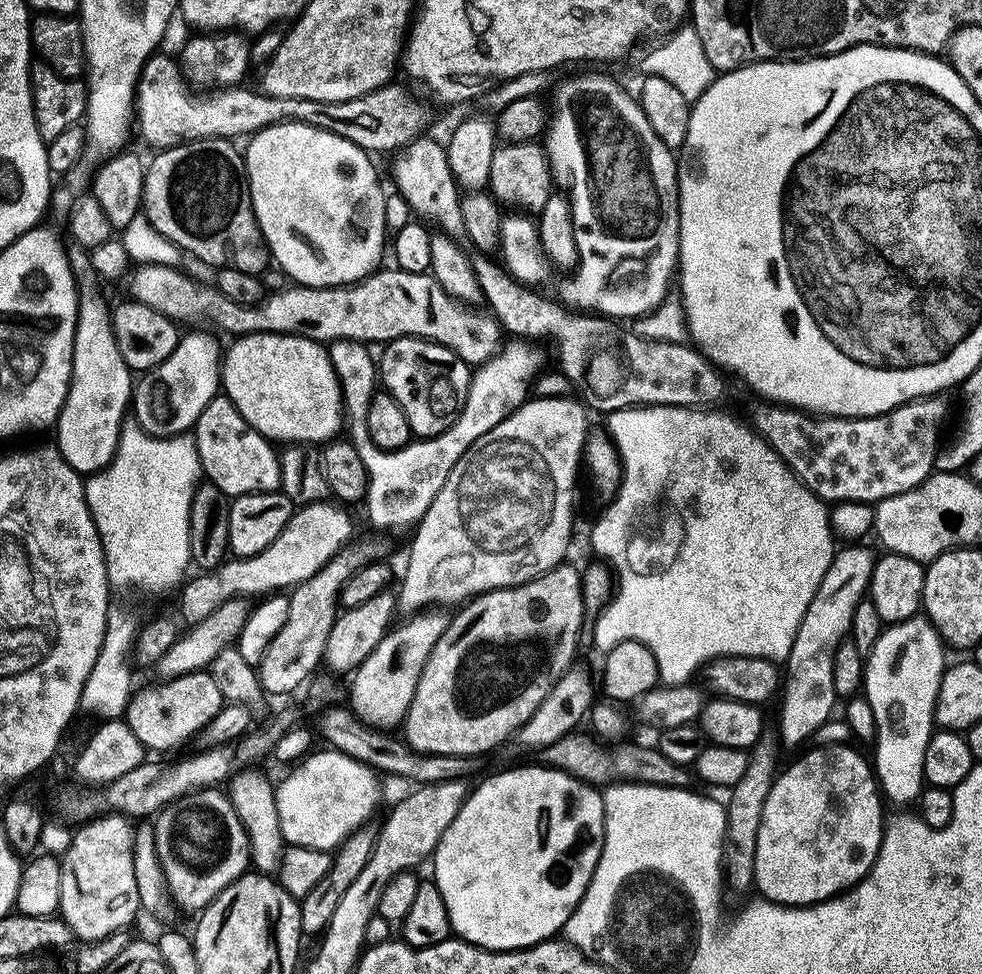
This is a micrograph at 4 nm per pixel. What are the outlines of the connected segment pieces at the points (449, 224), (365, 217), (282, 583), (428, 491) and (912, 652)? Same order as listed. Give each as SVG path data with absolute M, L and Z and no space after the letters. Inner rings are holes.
M421 138L408 145L395 157L396 165L392 176L396 179L396 188L404 195L404 200L425 221L433 220L443 235L460 242L466 237L466 226L462 222L460 201L462 194L451 170L445 145L436 140ZM428 219L428 220L427 220Z
M279 124L273 128L267 128L256 133L247 141L246 163L248 165L248 185L252 191L252 201L256 217L260 223L260 229L264 240L268 244L271 259L280 263L280 268L289 276L293 285L301 288L347 288L349 284L360 284L368 279L381 267L384 260L384 247L389 247L390 234L388 238L388 204L384 201L384 192L380 189L380 176L372 165L373 157L363 152L354 142L346 138L338 138L338 134L318 130L314 126L305 124Z
M336 502L301 507L293 516L290 526L282 530L282 538L278 538L278 542L274 542L274 546L270 546L262 554L249 560L229 559L215 571L204 572L197 580L189 579L179 593L179 610L158 617L153 628L145 627L141 631L134 649L135 663L140 663L144 668L155 669L177 640L189 631L190 626L201 624L206 618L213 616L227 600L253 598L252 596L264 598L269 594L295 590L301 584L310 582L310 578L314 578L339 552L353 543L352 535L356 532L356 524L347 511L347 507Z
M340 340L331 345L332 365L344 391L346 432L352 435L348 435L350 443L361 456L361 462L365 464L369 474L366 504L368 520L374 527L385 528L388 532L400 532L403 528L415 529L426 518L427 511L445 495L447 488L444 487L447 486L452 471L460 463L461 467L469 453L481 442L487 441L499 424L506 422L506 418L513 416L522 405L528 403L537 377L546 368L544 352L540 349L543 347L532 342L510 344L489 364L481 364L475 369L470 398L458 422L454 422L454 426L450 426L446 434L432 440L413 442L400 452L383 452L381 448L374 446L370 438L364 388L375 389L375 384L378 384L378 364L374 356L372 360L368 353L371 351L365 345L349 340Z
M921 614L913 620L885 627L871 656L867 657L862 677L862 692L867 697L870 706L873 707L874 718L877 719L874 771L877 780L880 781L881 793L889 805L915 805L924 794L926 746L930 746L934 729L937 727L936 703L939 700L946 671L944 652L946 653L946 645L940 636L940 631L931 624L927 616Z

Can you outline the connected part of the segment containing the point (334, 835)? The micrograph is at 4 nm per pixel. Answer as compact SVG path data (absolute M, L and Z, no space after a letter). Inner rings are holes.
M335 750L325 751L313 751L307 759L291 769L293 772L286 780L279 781L276 789L278 822L282 826L285 845L335 853L354 833L361 831L367 825L364 823L375 814L380 804L381 777L374 768L362 761Z

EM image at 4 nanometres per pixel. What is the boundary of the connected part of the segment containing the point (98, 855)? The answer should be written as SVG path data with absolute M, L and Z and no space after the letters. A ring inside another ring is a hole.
M104 814L99 818L85 823L84 828L72 840L72 845L68 848L68 853L62 856L62 902L60 903L59 915L68 923L73 937L80 942L95 942L110 938L116 933L123 933L128 930L136 920L136 915L141 915L140 895L138 894L138 878L134 876L134 854L136 853L136 833L137 829L132 828L133 821L127 816L119 814Z

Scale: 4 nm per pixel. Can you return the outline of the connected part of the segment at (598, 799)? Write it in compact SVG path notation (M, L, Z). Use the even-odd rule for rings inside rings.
M535 766L536 768L512 768L509 772L500 772L489 778L485 784L475 786L468 796L461 812L446 830L434 855L436 876L434 883L446 902L446 910L450 914L452 931L459 939L484 948L488 952L521 952L524 948L533 948L557 939L567 929L570 918L578 910L578 906L586 898L590 890L590 882L598 870L598 862L604 853L604 835L606 834L606 810L603 795L593 785L584 784L570 774L560 772L556 768Z

